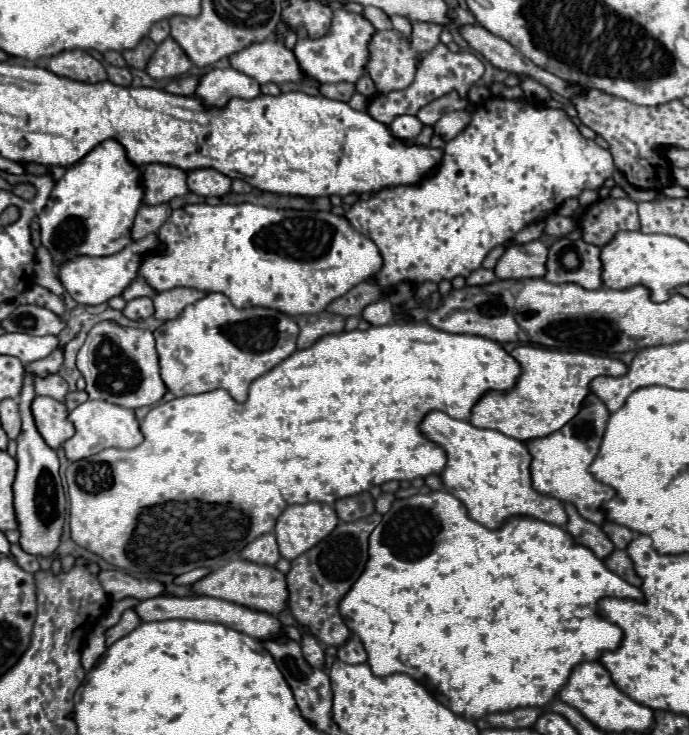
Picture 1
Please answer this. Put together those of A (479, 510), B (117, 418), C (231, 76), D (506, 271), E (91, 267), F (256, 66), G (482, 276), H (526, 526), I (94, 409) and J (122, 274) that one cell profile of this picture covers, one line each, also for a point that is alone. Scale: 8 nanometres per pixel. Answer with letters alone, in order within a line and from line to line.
A
B I
C
D
E J
F
G
H

